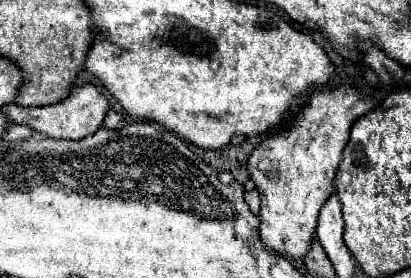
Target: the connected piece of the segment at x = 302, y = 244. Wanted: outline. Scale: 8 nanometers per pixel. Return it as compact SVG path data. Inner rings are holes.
M350 87L314 92L288 132L268 136L254 148L248 158L248 172L260 192L260 240L268 250L292 262L304 260L316 234L318 212L334 192L332 180L350 128L358 116L368 114L376 104L378 98L362 96Z

